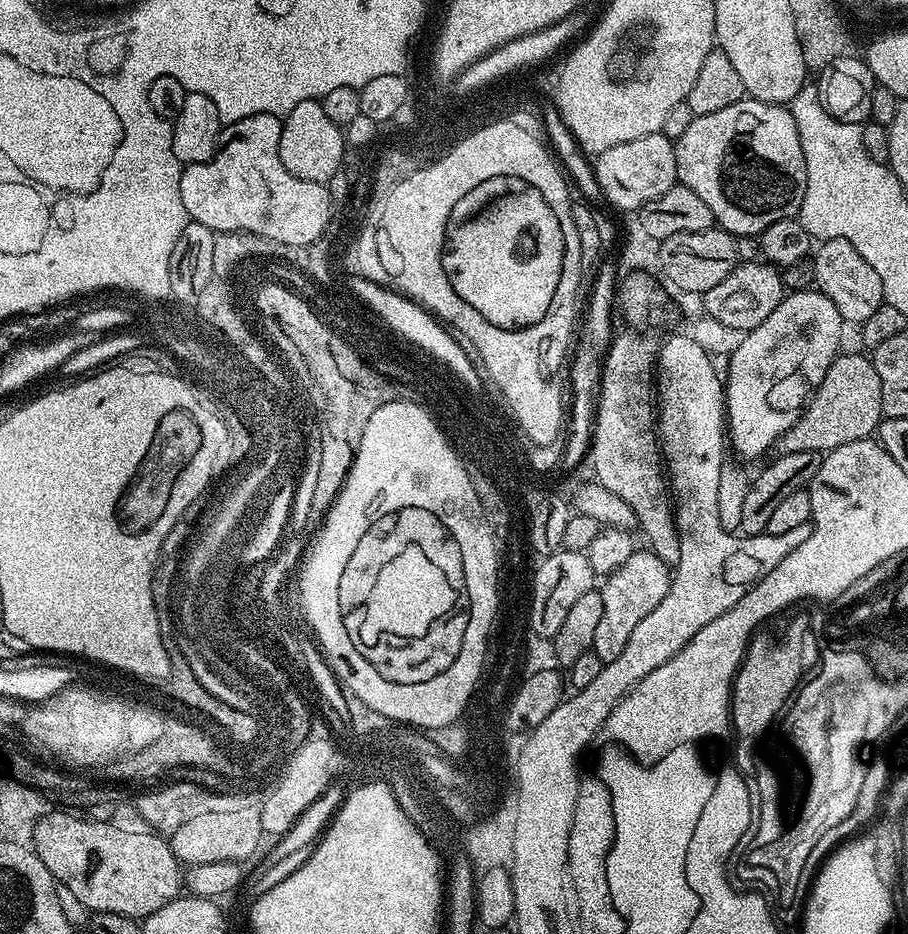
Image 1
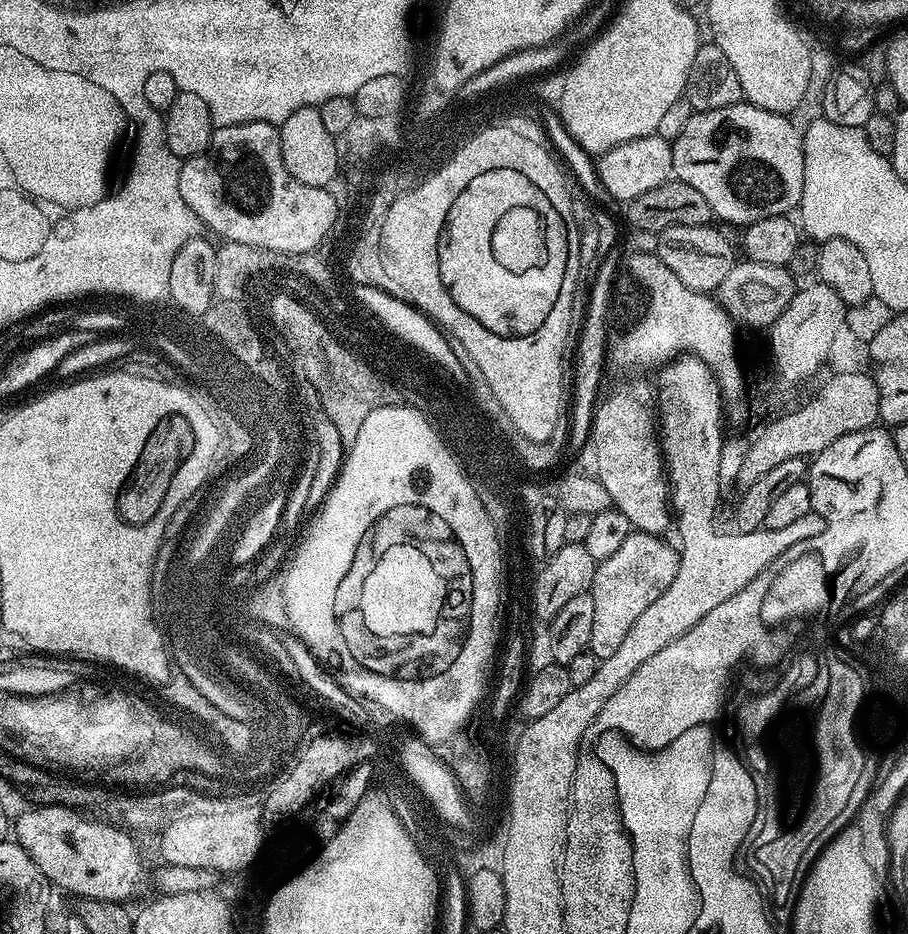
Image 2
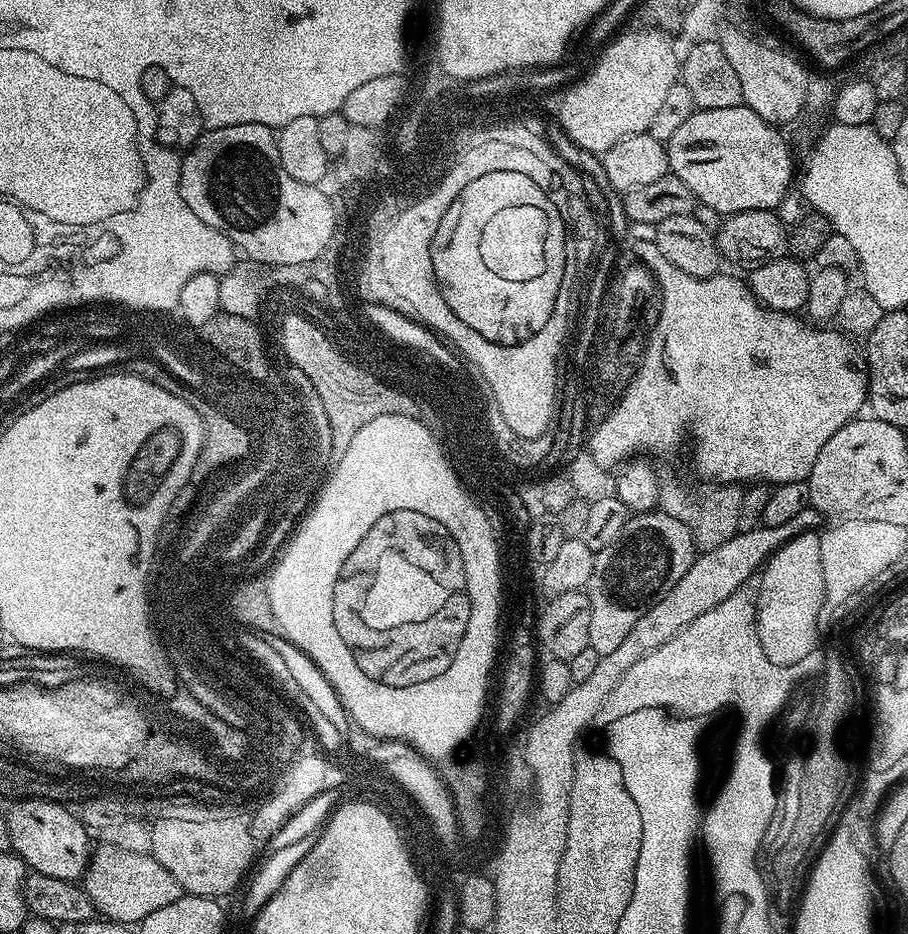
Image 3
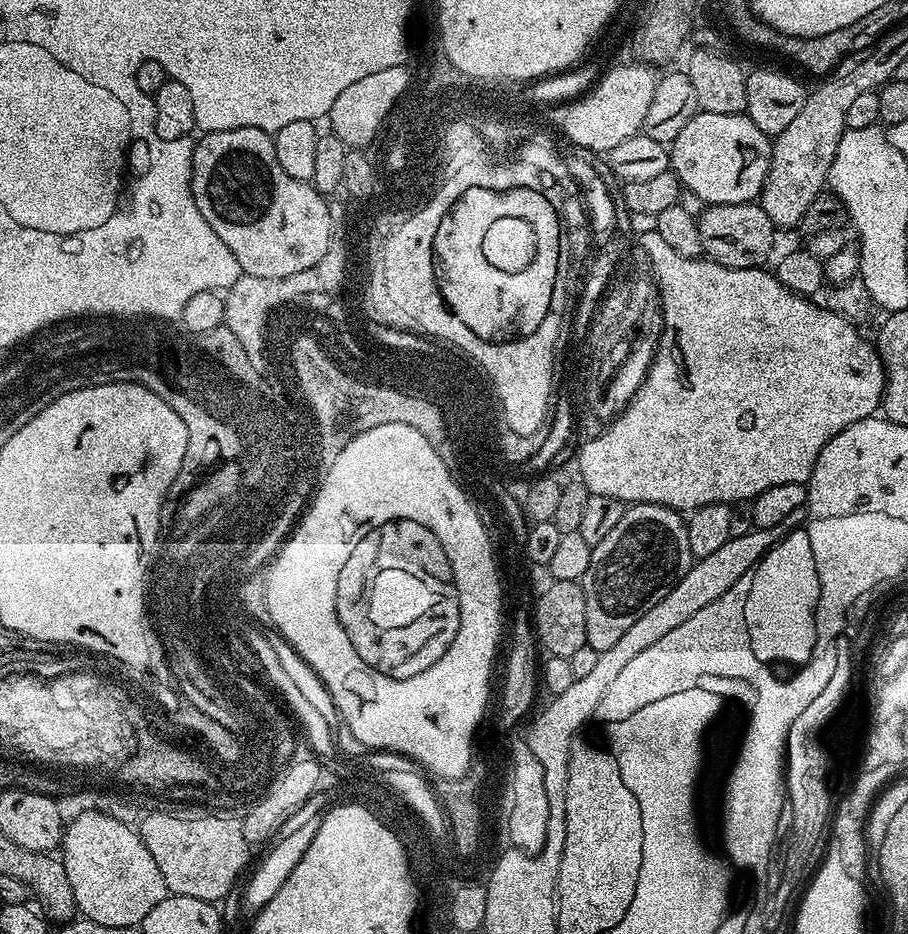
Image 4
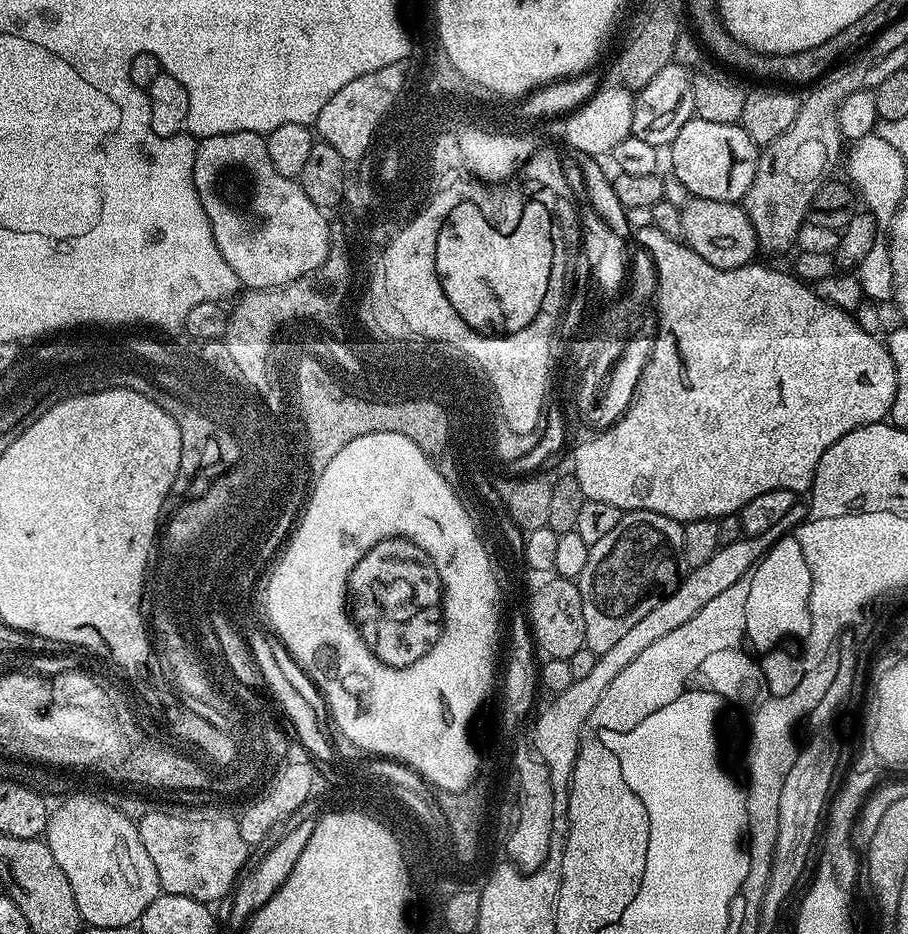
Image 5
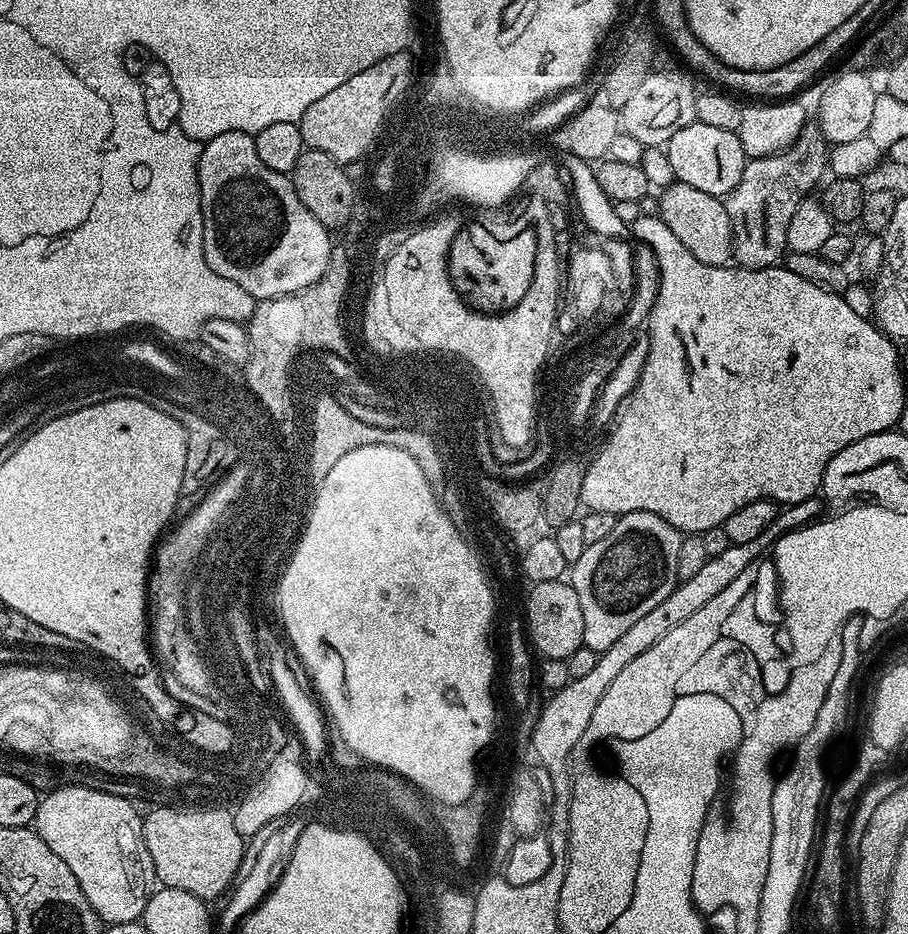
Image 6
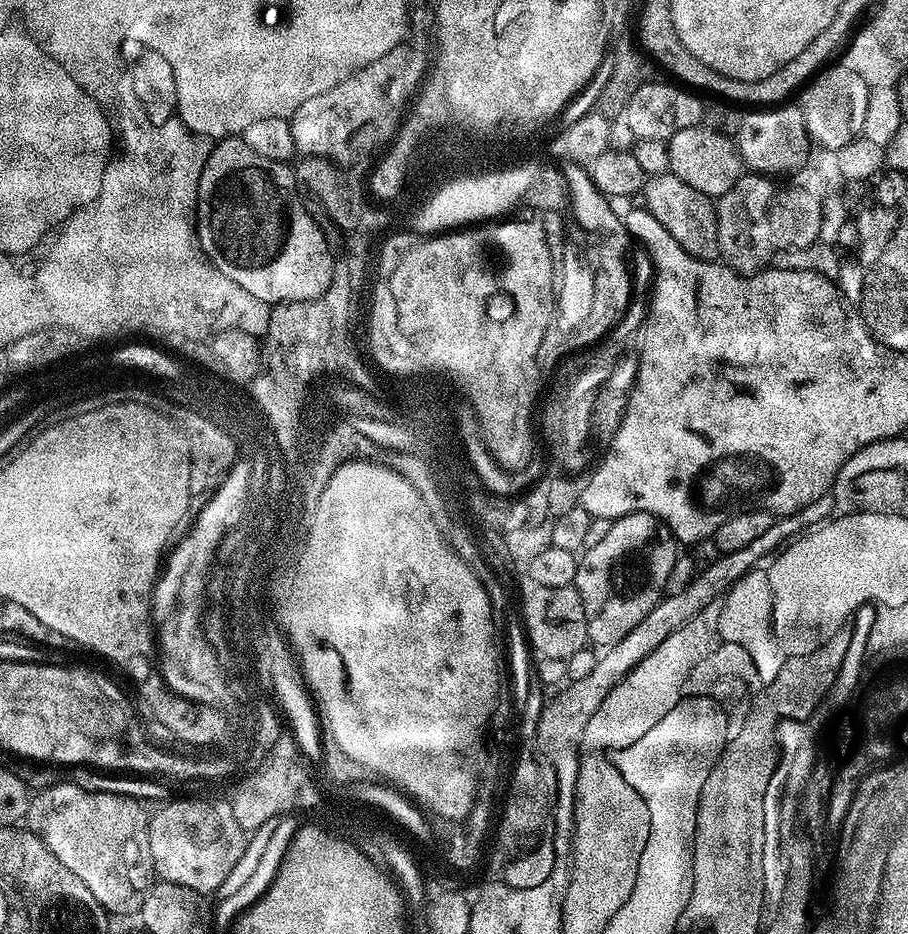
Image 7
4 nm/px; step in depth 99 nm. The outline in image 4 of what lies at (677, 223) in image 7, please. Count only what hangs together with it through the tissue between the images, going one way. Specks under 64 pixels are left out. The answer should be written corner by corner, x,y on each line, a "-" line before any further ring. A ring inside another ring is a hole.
756,202
707,205
698,223
704,247
703,255
727,268
759,268
767,265
768,255
772,252
772,243
778,235
770,218

